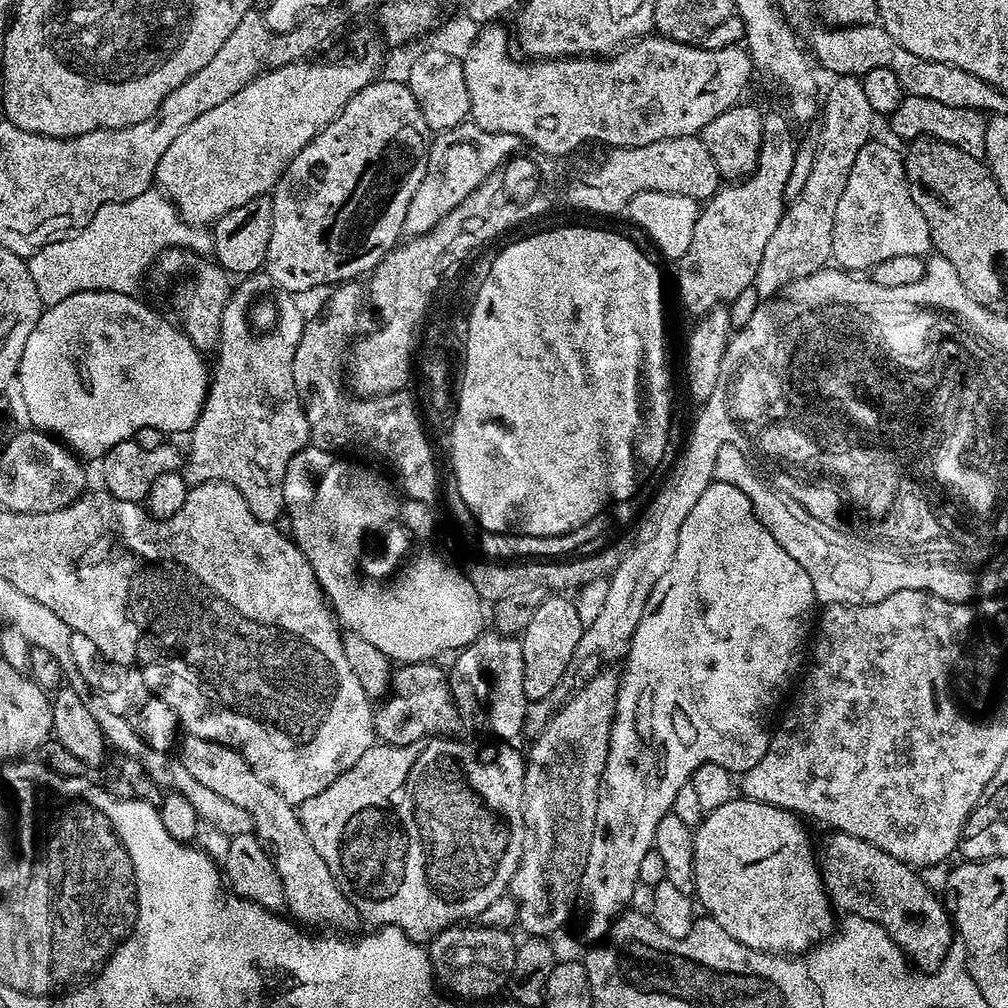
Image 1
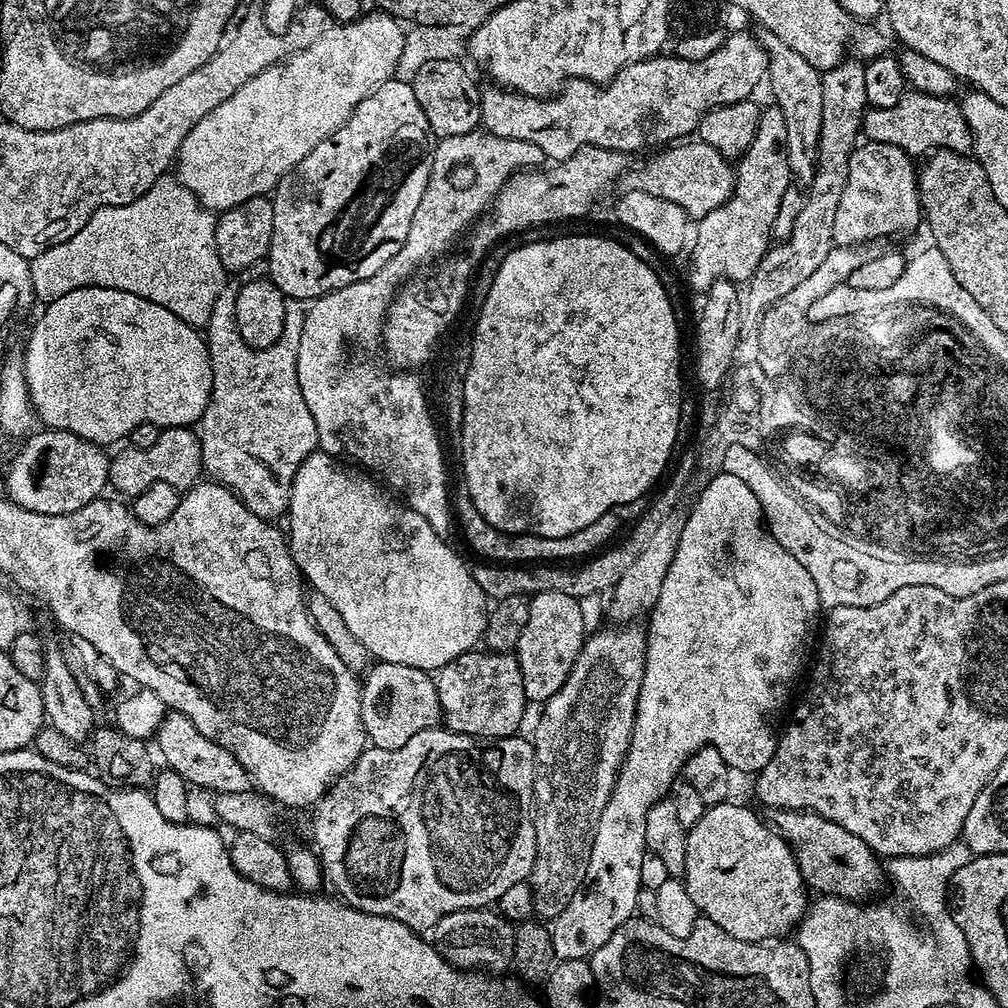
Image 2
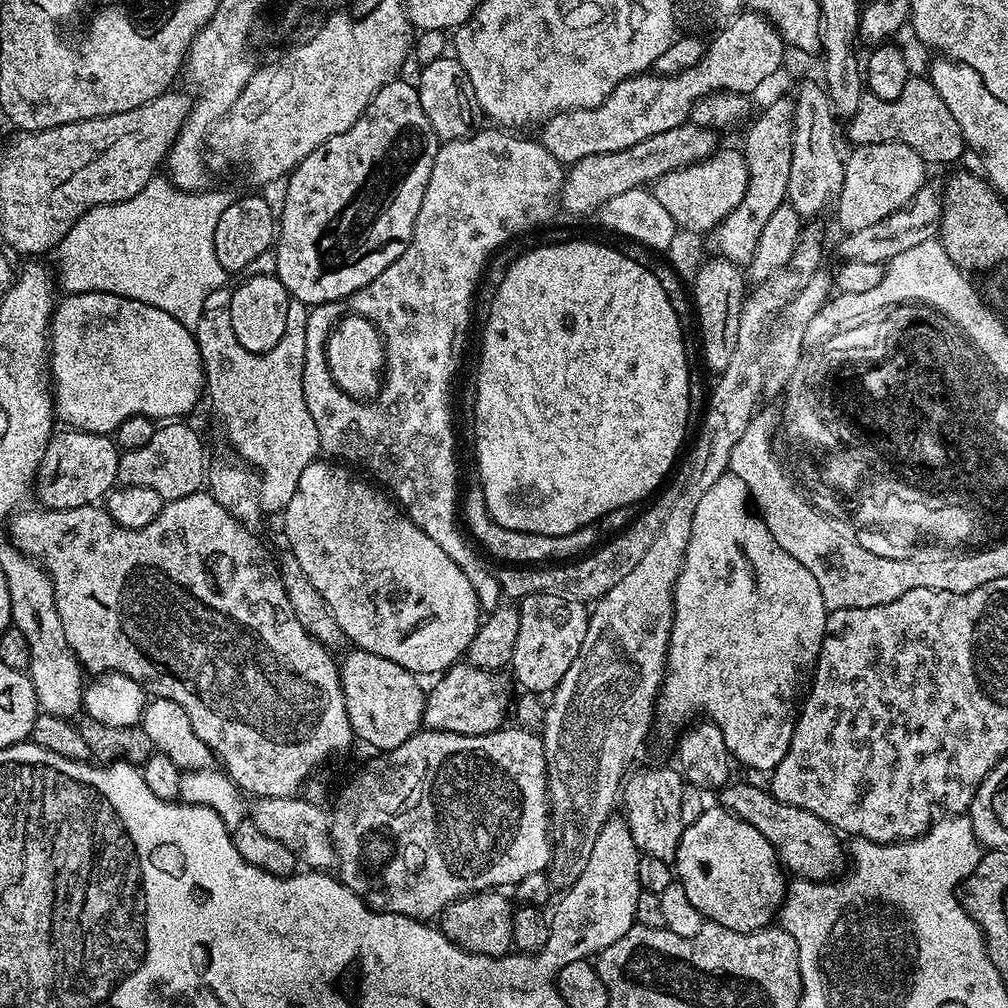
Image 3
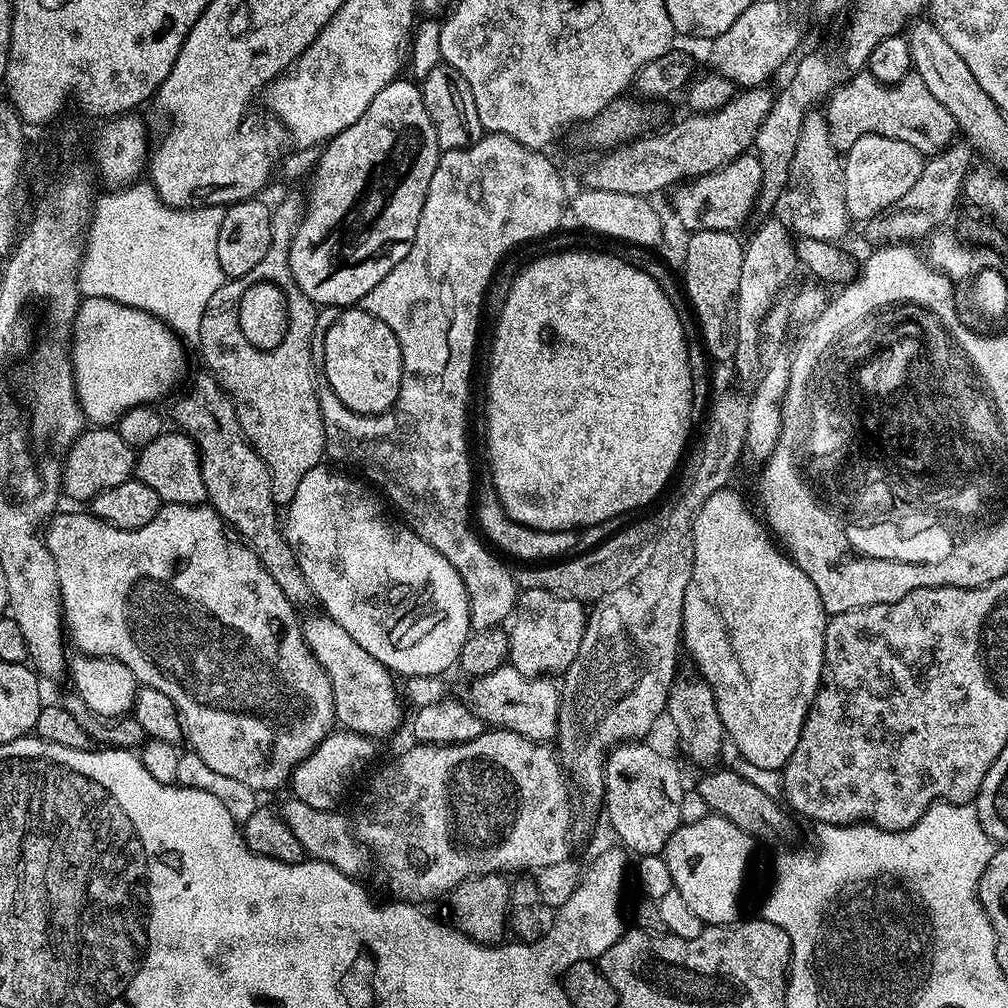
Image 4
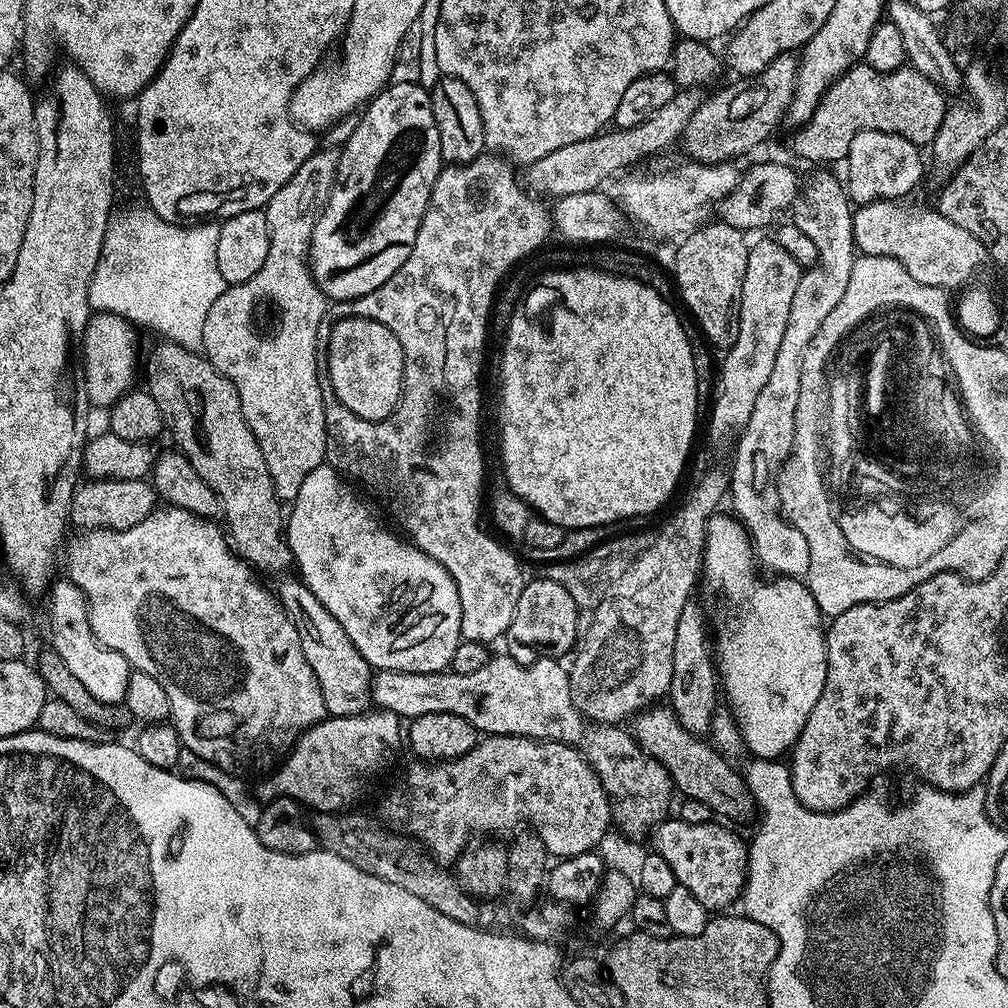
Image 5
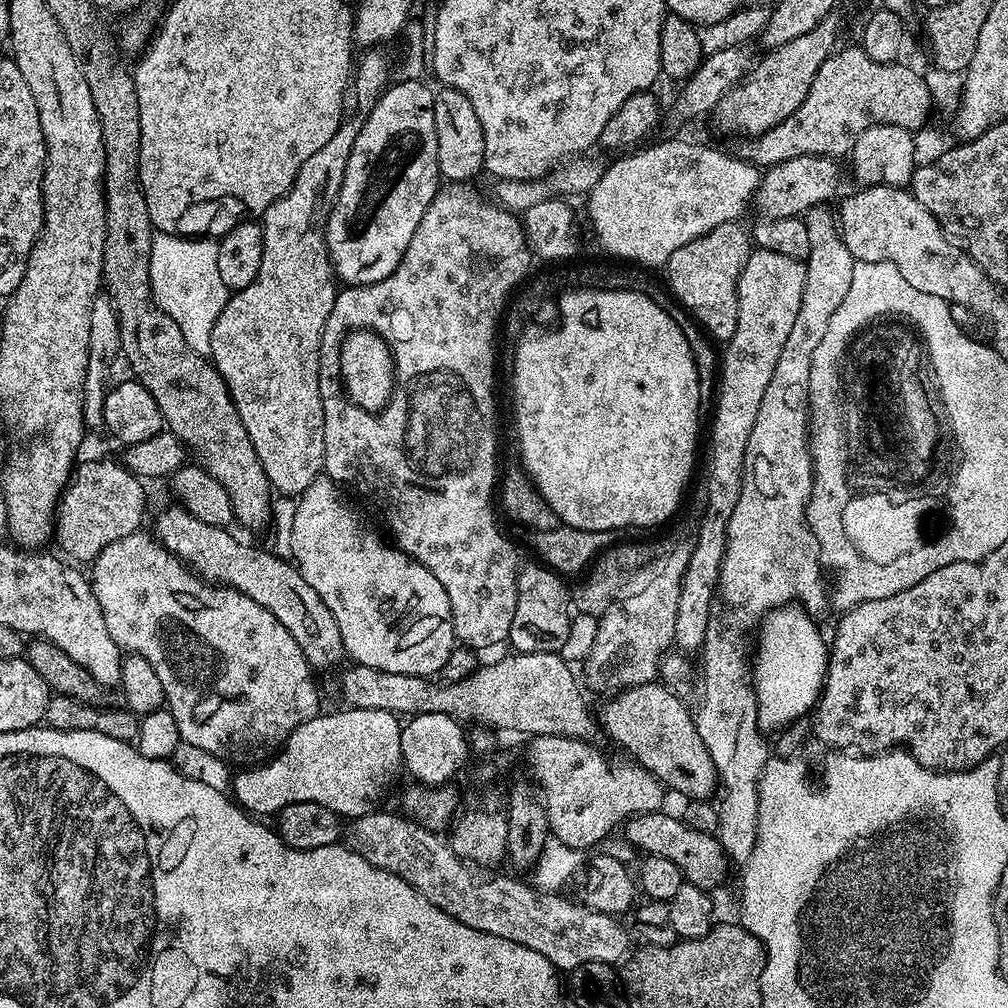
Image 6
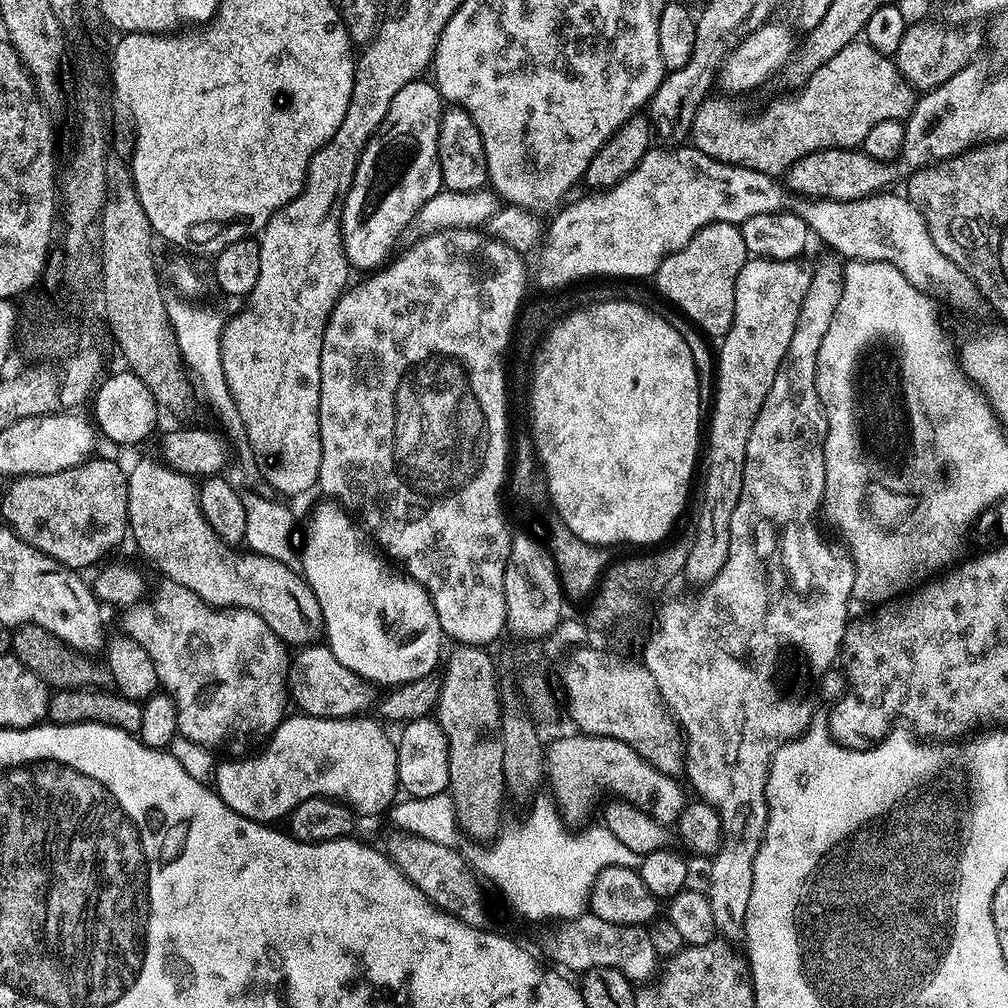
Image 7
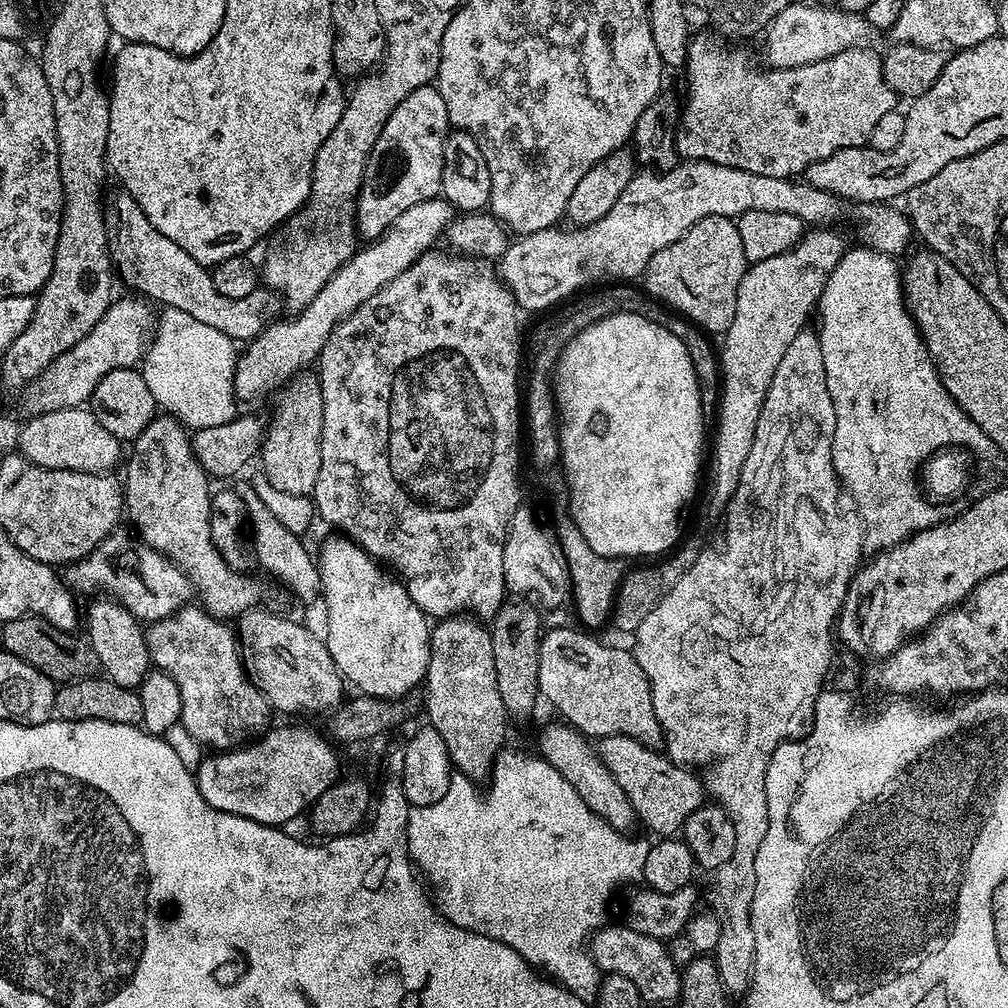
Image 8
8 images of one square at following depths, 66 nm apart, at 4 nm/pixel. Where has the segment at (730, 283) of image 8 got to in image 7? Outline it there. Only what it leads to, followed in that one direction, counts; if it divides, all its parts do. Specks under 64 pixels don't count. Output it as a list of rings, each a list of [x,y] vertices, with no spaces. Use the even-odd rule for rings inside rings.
[[[708,224],[694,239],[686,242],[686,246],[671,252],[660,263],[654,283],[666,299],[676,300],[675,307],[701,332],[712,338],[723,338],[734,322],[736,279],[749,258],[746,242],[742,242],[737,225]]]

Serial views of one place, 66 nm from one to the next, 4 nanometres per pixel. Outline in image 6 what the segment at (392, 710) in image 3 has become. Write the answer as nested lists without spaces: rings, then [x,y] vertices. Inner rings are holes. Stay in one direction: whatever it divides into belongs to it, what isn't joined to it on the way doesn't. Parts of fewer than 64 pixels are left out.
[[[175,507],[164,508],[156,516],[154,535],[167,552],[175,554],[201,580],[236,588],[240,593],[254,599],[254,602],[258,602],[260,606],[264,606],[266,610],[270,610],[301,647],[302,654],[306,656],[308,664],[313,669],[328,668],[332,664],[338,663],[341,657],[345,657],[346,653],[341,631],[338,629],[338,622],[330,613],[329,607],[322,602],[322,598],[318,597],[314,588],[310,586],[306,578],[302,577],[300,569],[296,567],[295,563],[289,562],[287,559],[284,561],[282,557],[275,556],[274,553],[267,552],[264,548],[255,548],[252,544],[243,544],[242,541],[235,540],[231,536],[231,531],[228,528],[215,528],[206,522],[202,522],[194,514],[190,514],[184,507]]]

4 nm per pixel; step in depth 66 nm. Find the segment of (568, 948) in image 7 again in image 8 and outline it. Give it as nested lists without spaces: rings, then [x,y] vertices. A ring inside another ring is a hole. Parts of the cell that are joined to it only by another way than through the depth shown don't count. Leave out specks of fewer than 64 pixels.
[[[623,923],[610,924],[597,928],[590,940],[592,959],[595,960],[601,973],[613,972],[622,974],[622,978],[630,978],[630,982],[638,986],[645,1005],[675,1005],[680,998],[682,972],[674,966],[667,943],[650,938],[646,934],[638,934],[638,930],[629,928]]]

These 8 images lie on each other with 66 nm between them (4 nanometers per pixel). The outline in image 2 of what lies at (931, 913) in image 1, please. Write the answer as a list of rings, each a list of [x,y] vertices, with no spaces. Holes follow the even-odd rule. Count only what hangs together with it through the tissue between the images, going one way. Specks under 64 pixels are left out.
[[[774,808],[767,813],[767,823],[776,829],[776,833],[790,846],[798,862],[805,885],[820,896],[837,896],[843,900],[868,902],[880,892],[880,883],[886,880],[882,860],[873,852],[858,834],[830,822],[813,812],[799,812],[789,808]]]

